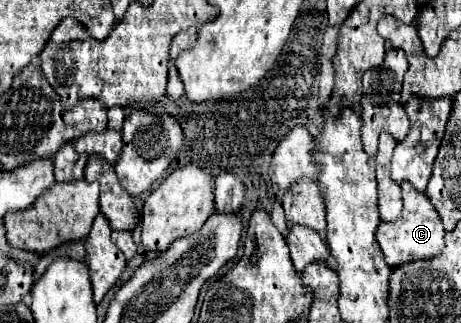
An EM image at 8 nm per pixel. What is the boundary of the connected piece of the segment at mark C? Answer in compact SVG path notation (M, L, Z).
M402 182L402 200L404 200L404 208L402 208L400 218L392 224L382 222L376 232L376 240L384 252L384 260L392 268L396 268L404 262L430 260L444 250L444 228L442 228L440 216L436 214L434 206L430 204L428 196L424 192L414 190L410 186L410 182Z

